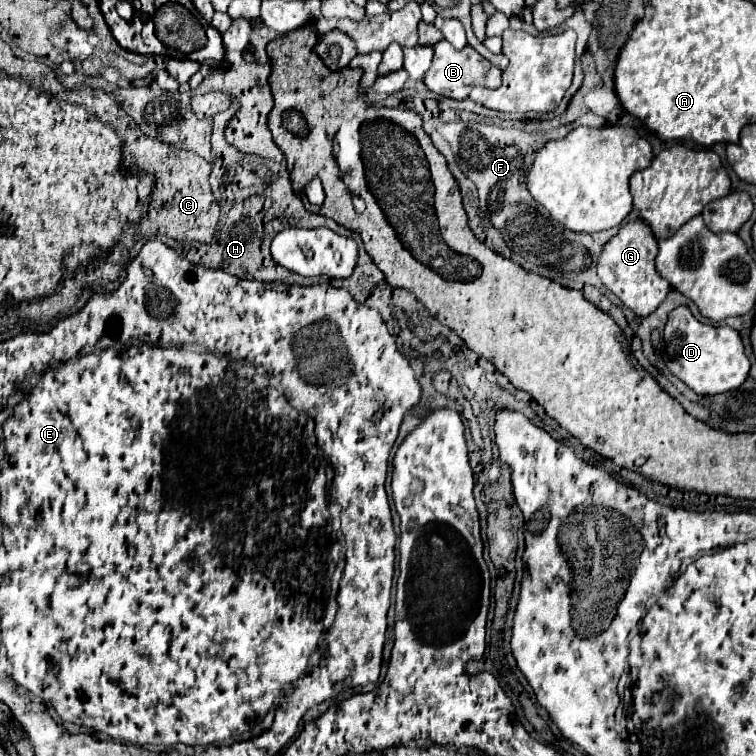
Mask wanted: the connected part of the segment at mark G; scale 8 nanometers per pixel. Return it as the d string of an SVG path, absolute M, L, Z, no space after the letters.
M635 219L625 223L609 243L605 243L599 259L597 259L597 275L607 289L611 289L625 307L629 307L639 317L651 315L661 301L671 291L667 279L663 279L655 271L655 255L657 255L657 239L643 219Z

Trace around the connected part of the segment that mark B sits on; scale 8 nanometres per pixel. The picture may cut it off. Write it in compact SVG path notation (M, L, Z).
M439 41L435 45L435 55L433 55L433 65L425 73L425 85L437 93L445 95L451 99L467 99L473 87L499 87L501 85L501 69L487 59L481 59L481 55L473 47L463 47L463 49L453 49L449 41Z

